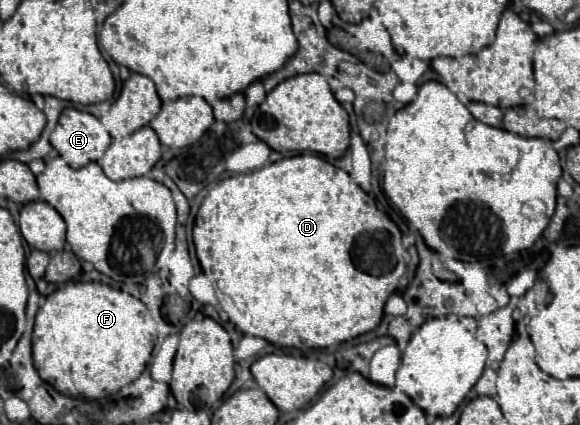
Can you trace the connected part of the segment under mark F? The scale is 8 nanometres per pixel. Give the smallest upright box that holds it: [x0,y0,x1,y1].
[32,282,156,398]

